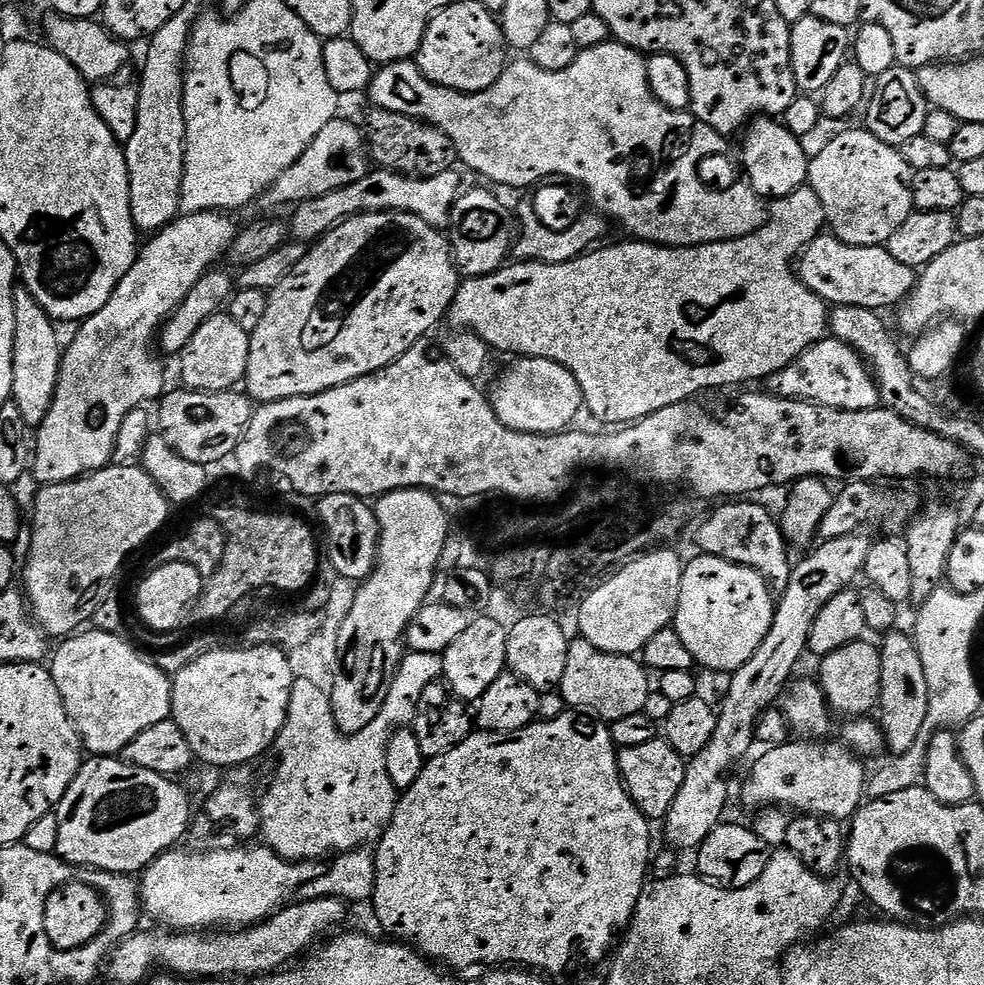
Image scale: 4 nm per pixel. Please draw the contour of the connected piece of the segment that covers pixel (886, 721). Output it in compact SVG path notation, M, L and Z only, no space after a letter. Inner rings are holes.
M893 630L883 637L884 644L879 645L882 658L882 686L880 687L880 702L878 705L878 723L884 734L887 751L892 751L893 757L906 754L914 742L918 742L918 734L922 734L922 722L926 722L928 709L928 687L926 686L926 670L922 670L922 658L918 658L915 639L901 630Z

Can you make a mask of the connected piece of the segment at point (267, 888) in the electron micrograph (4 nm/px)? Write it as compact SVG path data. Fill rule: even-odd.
M260 842L236 847L240 848L212 848L209 852L169 850L161 854L144 869L144 881L141 879L138 884L143 911L169 924L172 930L240 930L268 919L273 912L279 912L303 886L305 869L299 863L283 860L274 849Z

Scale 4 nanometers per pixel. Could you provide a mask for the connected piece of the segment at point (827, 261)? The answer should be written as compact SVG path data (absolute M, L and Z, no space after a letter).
M821 234L812 239L799 257L798 275L804 285L829 305L866 306L877 310L892 308L895 304L897 306L903 305L915 290L918 279L917 269L902 266L902 262L898 262L898 258L894 258L894 254L890 254L887 247L863 248L862 246L854 246L842 242L835 234Z

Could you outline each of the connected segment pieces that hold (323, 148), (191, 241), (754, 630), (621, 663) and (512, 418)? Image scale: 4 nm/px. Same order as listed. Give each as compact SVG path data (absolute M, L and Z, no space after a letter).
M337 118L318 133L318 138L306 146L302 158L290 166L276 181L271 188L267 188L258 198L258 204L268 208L264 210L276 210L272 208L284 208L295 206L318 198L322 194L330 194L330 190L342 190L342 186L350 186L350 182L358 182L358 178L366 178L370 171L370 153L366 143L366 136L360 132L348 120Z
M190 212L177 216L176 219L172 221L172 223L167 224L165 228L161 228L159 232L155 233L155 235L153 235L151 239L149 239L152 241L150 241L149 244L145 246L145 248L143 245L143 247L141 247L139 251L137 251L134 266L130 266L130 270L126 274L126 278L122 278L122 282L118 282L118 286L114 290L114 294L110 298L110 302L106 302L106 306L102 306L102 310L98 310L98 314L94 314L89 318L89 320L83 321L83 323L81 323L79 327L77 327L80 329L77 330L76 337L74 337L73 340L69 342L69 344L67 341L66 347L62 352L62 359L60 361L60 377L58 378L58 386L56 387L56 397L54 398L54 402L50 406L50 414L46 414L46 422L42 422L40 424L38 431L34 436L34 475L36 481L38 481L42 486L45 484L61 484L62 482L66 482L67 480L78 480L81 476L87 476L93 472L97 472L97 470L100 468L109 467L109 465L111 465L114 460L114 457L112 457L112 451L114 451L116 448L116 435L119 434L120 427L122 427L124 424L124 419L126 419L127 416L130 415L131 412L139 406L139 404L144 404L147 402L147 400L153 400L153 402L159 401L161 397L165 395L166 387L164 388L164 372L162 369L160 369L160 364L158 361L156 361L155 354L152 353L152 344L154 348L154 341L157 339L158 333L161 331L161 329L163 329L168 317L171 316L172 313L175 312L177 306L179 306L180 303L184 301L186 294L190 294L190 290L194 290L196 283L198 283L198 281L202 279L203 276L205 276L213 266L219 265L216 263L218 263L219 260L222 260L222 257L228 251L228 247L232 245L234 238L236 237L236 233L238 231L238 223L236 224L235 220L236 218L237 217L235 215L229 214L227 212Z
M696 554L692 561L688 560L683 565L681 574L681 594L678 596L674 627L678 638L682 638L682 646L690 650L693 661L712 672L725 674L736 672L746 662L750 662L750 658L754 658L754 650L762 646L762 638L770 634L777 605L774 592L772 596L771 591L773 589L768 581L752 568L738 566L734 562L726 562L707 554Z
M576 638L568 645L566 670L558 691L569 709L591 712L593 716L611 722L618 718L630 718L630 714L644 710L650 691L647 675L649 673L635 655L604 653L590 642Z
M521 357L514 360L488 392L495 416L508 429L536 435L565 431L584 406L584 396L573 372L552 359Z

